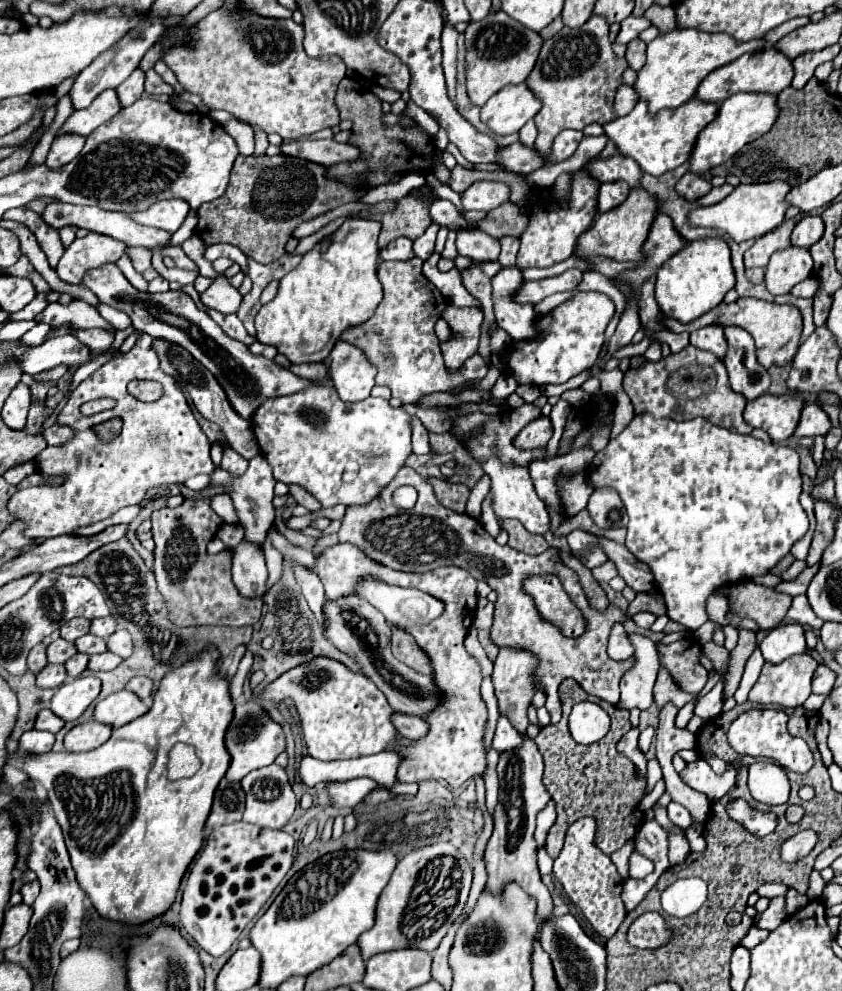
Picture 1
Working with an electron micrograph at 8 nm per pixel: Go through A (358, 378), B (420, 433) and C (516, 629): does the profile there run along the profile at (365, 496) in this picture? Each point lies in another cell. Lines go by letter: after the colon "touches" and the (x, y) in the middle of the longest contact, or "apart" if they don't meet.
A: touches (344, 400)
B: touches (411, 435)
C: touches (379, 493)

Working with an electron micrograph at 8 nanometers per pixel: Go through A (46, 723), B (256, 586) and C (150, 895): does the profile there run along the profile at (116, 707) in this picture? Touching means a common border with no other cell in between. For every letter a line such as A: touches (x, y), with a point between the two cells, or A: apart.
A: apart
B: apart
C: touches (131, 720)

